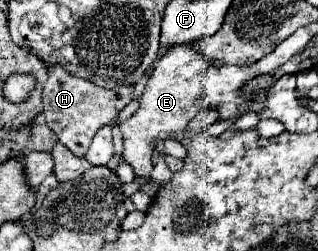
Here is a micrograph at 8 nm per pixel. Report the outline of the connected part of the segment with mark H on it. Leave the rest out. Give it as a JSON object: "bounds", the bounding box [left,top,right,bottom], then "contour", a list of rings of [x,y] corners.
{"bounds":[42,66,133,158],"contour":[[[63,66],[49,68],[49,80],[45,82],[42,95],[46,124],[49,124],[49,128],[57,134],[57,138],[79,158],[87,154],[93,134],[101,126],[111,124],[121,112],[121,108],[129,104],[129,100],[133,98],[131,88],[127,86],[117,86],[115,90],[107,90],[101,86],[95,86],[89,80],[71,76]]]}

